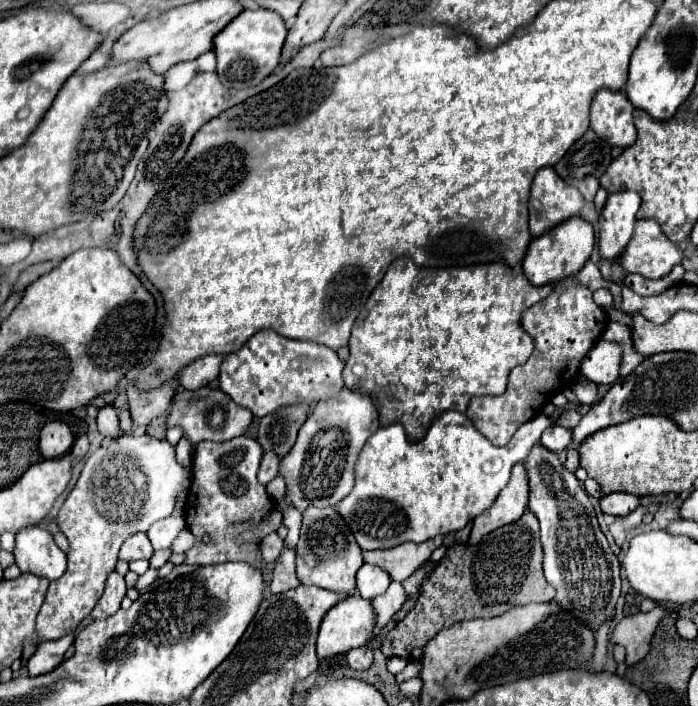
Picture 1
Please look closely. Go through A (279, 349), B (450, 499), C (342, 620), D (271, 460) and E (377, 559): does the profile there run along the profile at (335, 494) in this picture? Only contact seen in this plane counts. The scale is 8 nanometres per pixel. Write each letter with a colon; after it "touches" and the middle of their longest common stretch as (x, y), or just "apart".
A: touches (329, 396)
B: touches (354, 467)
C: apart
D: touches (278, 465)
E: apart

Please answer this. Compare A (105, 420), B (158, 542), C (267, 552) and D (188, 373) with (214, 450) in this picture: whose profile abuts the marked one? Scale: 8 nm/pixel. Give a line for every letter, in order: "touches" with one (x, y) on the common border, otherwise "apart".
A: apart
B: touches (185, 515)
C: touches (260, 555)
D: apart

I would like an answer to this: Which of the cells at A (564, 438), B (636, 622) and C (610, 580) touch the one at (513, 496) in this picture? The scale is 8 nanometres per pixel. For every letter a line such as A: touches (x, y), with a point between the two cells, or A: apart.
A: apart
B: apart
C: touches (527, 483)

